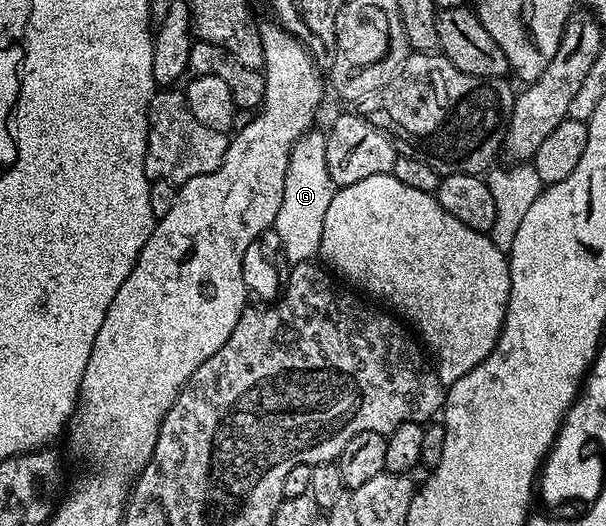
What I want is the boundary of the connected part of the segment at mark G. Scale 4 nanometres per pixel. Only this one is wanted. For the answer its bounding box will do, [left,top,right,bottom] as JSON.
[272,130,335,264]

